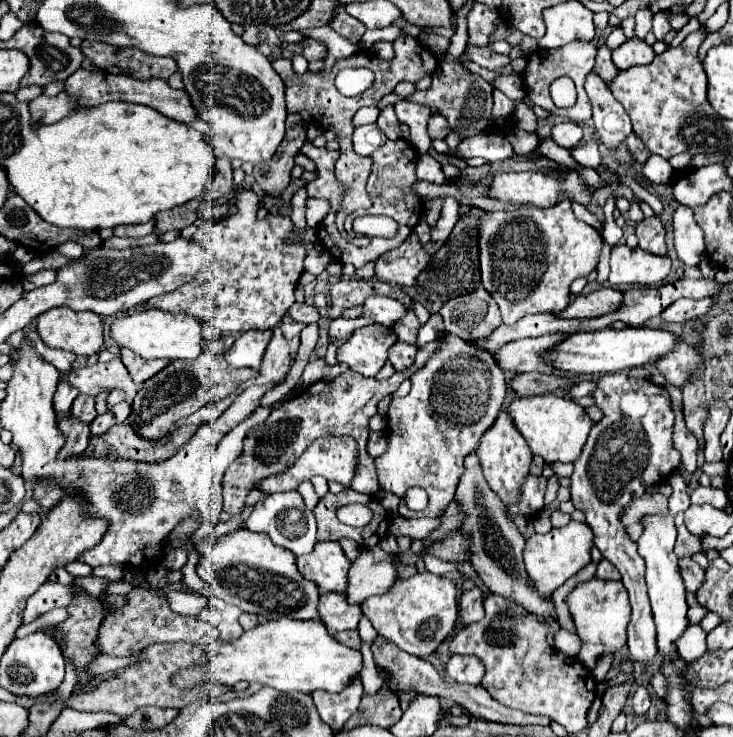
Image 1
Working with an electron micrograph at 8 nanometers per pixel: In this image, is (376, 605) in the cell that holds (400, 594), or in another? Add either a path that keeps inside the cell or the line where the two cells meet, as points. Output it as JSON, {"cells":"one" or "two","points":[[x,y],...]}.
{"cells":"one","points":[[389,605]]}

